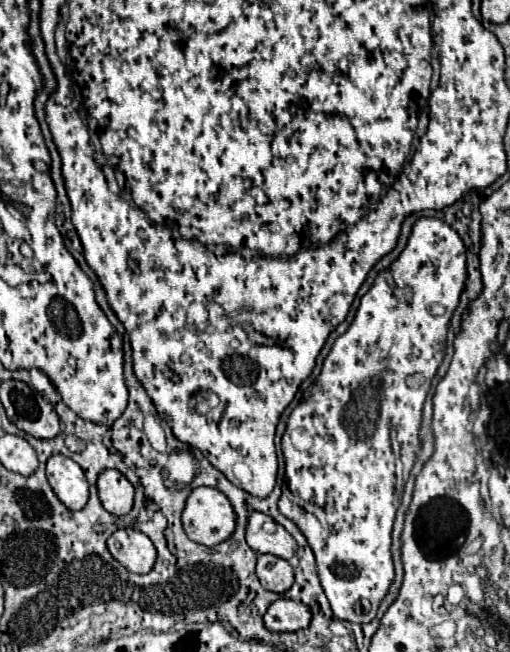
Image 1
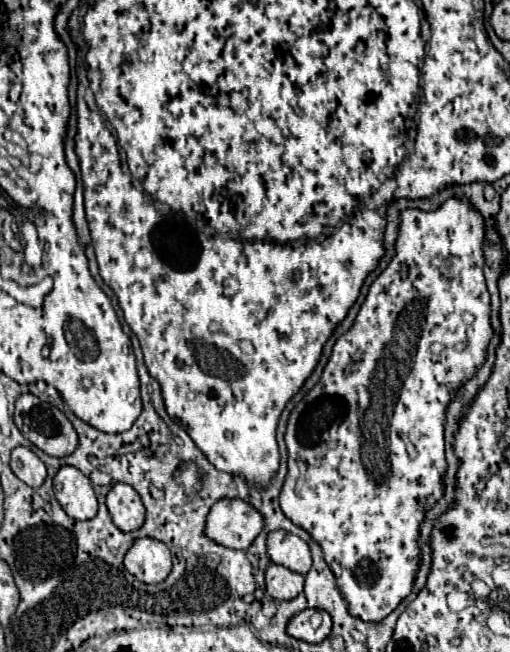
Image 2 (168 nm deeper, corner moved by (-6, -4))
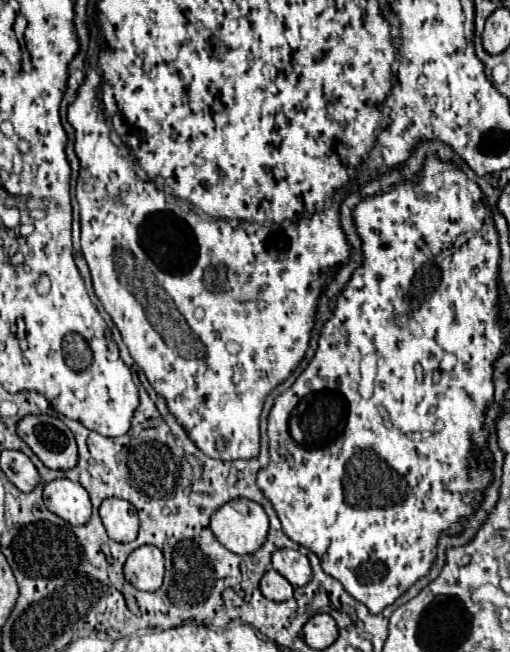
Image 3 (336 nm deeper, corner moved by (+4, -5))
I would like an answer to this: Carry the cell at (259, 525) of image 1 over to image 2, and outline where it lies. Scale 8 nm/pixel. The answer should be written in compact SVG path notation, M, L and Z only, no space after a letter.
M284 530L268 534L268 554L274 564L286 566L302 576L306 576L308 570L312 568L308 544L302 538Z

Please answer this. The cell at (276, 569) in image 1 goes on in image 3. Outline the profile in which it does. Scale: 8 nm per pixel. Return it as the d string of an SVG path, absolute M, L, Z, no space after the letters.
M270 569L260 579L260 591L270 601L286 601L294 595L294 587L278 571Z

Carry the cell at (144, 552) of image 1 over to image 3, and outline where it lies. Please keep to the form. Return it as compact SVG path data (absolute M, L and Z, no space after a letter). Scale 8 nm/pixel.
M154 545L134 549L124 563L124 577L140 591L156 591L164 577L164 557Z

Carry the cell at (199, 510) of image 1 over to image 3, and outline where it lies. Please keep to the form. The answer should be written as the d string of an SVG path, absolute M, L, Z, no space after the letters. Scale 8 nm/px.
M232 499L214 511L210 517L214 537L232 553L254 553L266 539L268 515L248 499Z

